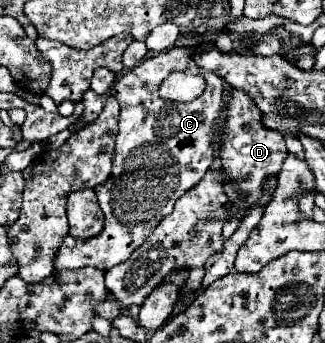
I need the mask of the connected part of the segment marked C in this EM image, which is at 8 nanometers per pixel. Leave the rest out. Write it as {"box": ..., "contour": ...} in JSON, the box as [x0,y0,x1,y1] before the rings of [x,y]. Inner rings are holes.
{"box":[57,47,224,271],"contour":[[[173,47],[145,59],[131,71],[123,73],[113,85],[111,95],[121,101],[113,173],[107,183],[95,189],[101,211],[105,213],[105,227],[101,235],[89,241],[65,237],[57,251],[57,271],[81,269],[87,265],[107,271],[127,261],[131,253],[145,243],[159,221],[173,211],[175,201],[193,189],[209,171],[215,159],[213,135],[217,131],[219,115],[223,113],[224,79],[197,67],[193,53],[195,47]],[[180,71],[203,75],[207,87],[199,99],[173,105],[173,101],[159,97],[159,85],[172,72]]]}

